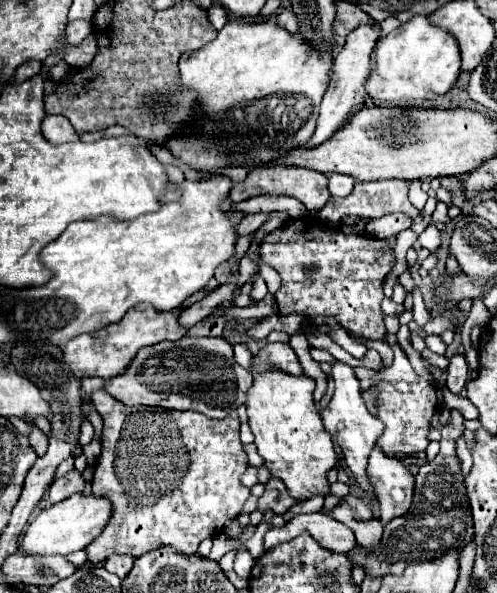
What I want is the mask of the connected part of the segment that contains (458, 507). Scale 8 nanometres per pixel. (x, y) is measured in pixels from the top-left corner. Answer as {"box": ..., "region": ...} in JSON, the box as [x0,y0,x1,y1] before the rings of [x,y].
{"box":[347,411,473,577],"region":[[[451,411],[451,417],[449,417],[449,423],[441,429],[441,451],[439,455],[425,463],[417,477],[415,477],[415,497],[425,497],[427,499],[427,511],[429,513],[415,513],[415,511],[425,511],[425,507],[421,505],[421,509],[413,507],[409,515],[403,515],[403,517],[397,517],[393,521],[387,523],[387,531],[383,533],[381,537],[381,549],[363,549],[363,547],[353,547],[347,557],[349,561],[355,565],[355,567],[363,567],[365,569],[365,575],[367,577],[387,577],[387,575],[401,575],[403,569],[415,561],[427,561],[427,559],[437,559],[441,557],[443,553],[449,553],[449,551],[457,551],[461,553],[463,547],[473,539],[473,517],[471,517],[471,507],[469,507],[469,499],[467,499],[467,491],[465,491],[465,477],[461,473],[461,461],[457,457],[457,439],[463,435],[465,427],[463,427],[465,419],[459,411]]]}

